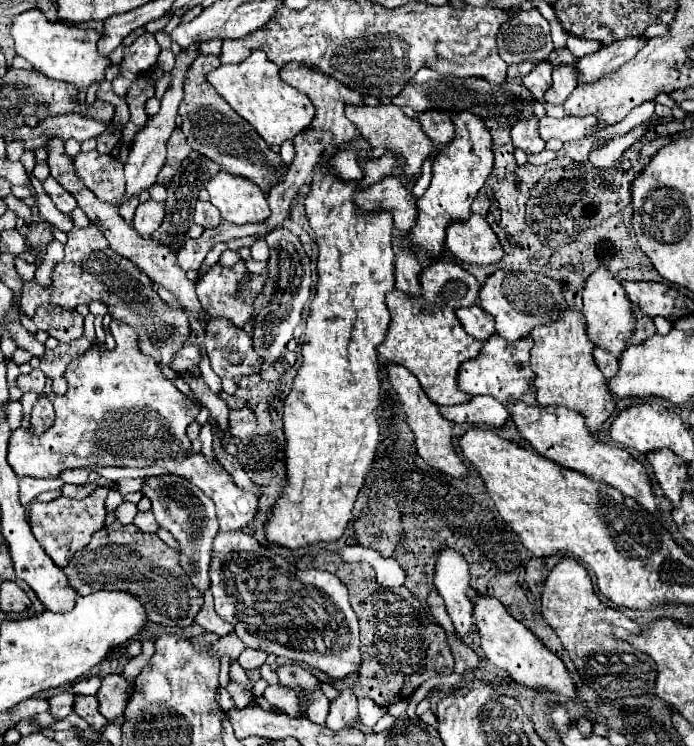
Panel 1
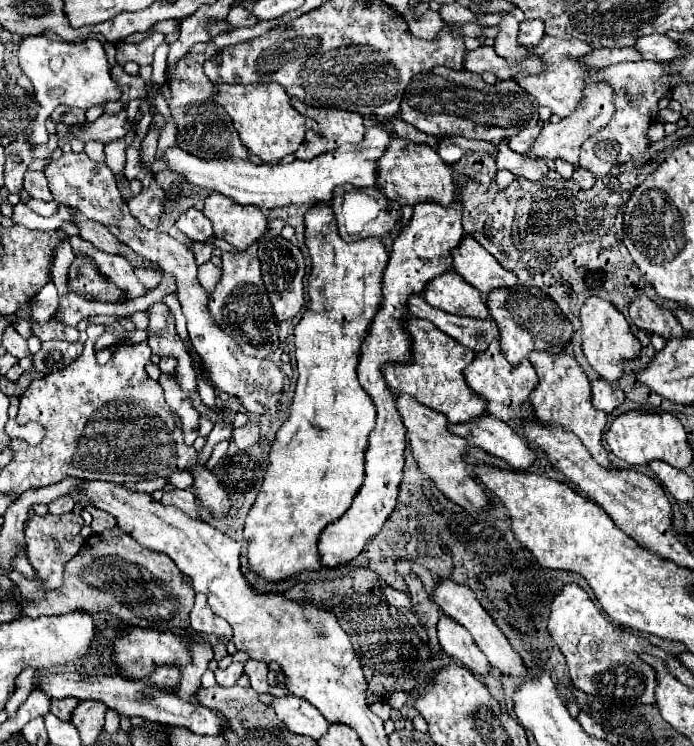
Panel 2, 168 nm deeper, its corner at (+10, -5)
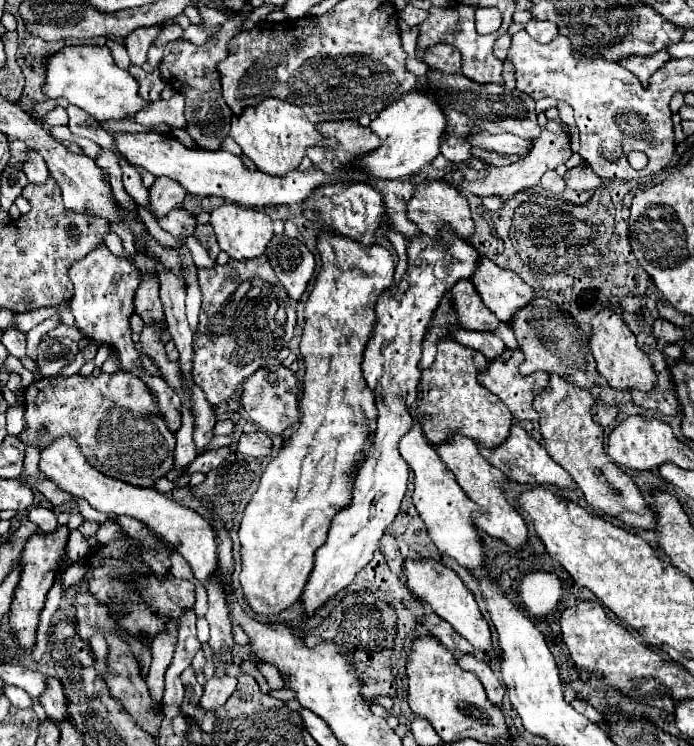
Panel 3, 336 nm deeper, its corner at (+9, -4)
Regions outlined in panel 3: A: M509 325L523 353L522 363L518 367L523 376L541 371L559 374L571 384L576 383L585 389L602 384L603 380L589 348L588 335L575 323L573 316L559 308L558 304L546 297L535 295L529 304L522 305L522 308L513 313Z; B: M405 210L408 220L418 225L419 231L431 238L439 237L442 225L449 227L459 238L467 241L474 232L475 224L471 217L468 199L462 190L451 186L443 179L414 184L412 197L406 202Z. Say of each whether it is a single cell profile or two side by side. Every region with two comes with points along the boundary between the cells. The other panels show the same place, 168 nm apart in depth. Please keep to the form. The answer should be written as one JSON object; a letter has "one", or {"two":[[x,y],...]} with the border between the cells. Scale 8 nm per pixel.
{"A":"one","B":"one"}

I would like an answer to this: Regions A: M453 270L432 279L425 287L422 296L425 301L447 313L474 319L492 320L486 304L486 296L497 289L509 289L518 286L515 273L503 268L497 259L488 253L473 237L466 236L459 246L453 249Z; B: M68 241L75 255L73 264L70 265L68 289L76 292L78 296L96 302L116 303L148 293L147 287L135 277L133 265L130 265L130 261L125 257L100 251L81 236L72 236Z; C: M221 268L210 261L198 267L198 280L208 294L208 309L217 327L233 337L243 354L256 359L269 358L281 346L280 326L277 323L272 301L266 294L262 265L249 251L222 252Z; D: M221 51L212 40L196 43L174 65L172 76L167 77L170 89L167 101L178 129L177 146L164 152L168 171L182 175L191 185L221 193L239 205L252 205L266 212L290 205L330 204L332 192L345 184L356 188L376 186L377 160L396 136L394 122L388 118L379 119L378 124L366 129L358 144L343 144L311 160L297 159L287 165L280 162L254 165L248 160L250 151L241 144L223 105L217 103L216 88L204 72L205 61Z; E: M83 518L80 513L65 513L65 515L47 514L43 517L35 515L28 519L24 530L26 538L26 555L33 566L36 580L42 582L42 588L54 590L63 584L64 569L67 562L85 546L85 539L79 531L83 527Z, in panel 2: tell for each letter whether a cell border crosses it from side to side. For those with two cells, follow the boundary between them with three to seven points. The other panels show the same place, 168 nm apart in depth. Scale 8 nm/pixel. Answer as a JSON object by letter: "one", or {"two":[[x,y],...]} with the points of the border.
{"A":{"two":[[453,270],[476,288],[484,297]]},"B":{"two":[[75,256],[84,255],[87,257],[126,298]]},"C":{"two":[[220,268],[220,276],[214,288],[208,294]]},"D":{"two":[[177,146],[186,152],[191,152],[195,156],[205,159],[227,156],[247,159]]},"E":"one"}

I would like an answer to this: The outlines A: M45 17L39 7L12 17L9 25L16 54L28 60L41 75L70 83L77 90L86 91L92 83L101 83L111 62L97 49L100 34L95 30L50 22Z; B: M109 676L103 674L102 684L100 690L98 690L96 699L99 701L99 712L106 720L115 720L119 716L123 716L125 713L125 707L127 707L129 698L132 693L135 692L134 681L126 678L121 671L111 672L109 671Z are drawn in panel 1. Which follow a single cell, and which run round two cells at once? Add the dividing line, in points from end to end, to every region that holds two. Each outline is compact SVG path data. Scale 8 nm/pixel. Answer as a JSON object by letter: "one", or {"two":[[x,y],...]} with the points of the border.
{"A":"one","B":"one"}

